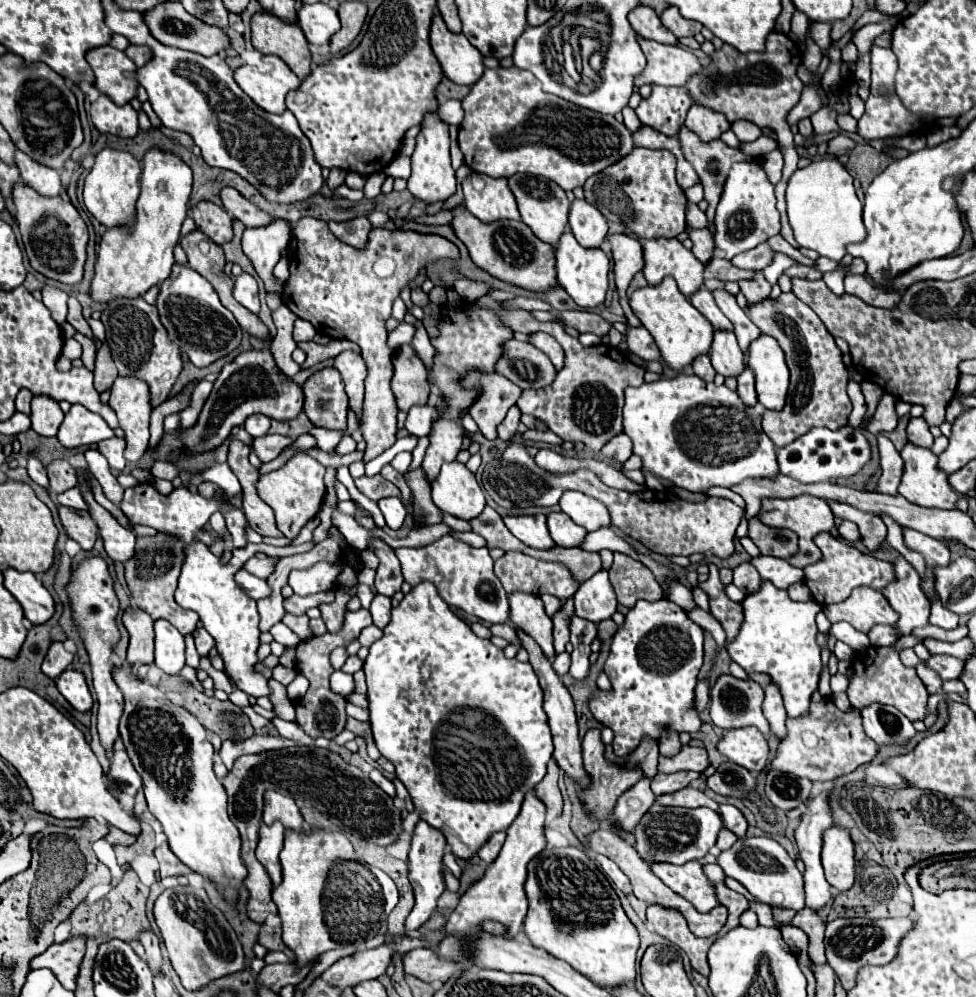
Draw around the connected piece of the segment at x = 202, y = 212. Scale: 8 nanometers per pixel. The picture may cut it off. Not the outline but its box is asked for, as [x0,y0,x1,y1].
[192,201,232,245]

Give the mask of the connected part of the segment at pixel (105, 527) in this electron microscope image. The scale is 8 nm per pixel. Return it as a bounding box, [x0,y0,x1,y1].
[78,471,136,561]

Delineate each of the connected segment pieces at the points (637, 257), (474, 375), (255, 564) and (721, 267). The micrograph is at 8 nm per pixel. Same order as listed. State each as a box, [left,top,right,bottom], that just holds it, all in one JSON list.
[[608,233,644,326],[461,371,522,441],[244,557,276,579],[706,257,754,281]]

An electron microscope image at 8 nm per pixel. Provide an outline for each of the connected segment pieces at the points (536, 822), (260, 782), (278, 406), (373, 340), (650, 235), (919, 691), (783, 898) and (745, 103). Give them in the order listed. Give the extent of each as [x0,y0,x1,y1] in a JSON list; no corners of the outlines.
[[436,791,546,963],[220,745,402,925],[138,349,304,471],[282,217,458,463],[584,147,686,239],[848,647,928,721],[716,837,804,911],[686,31,804,248]]

